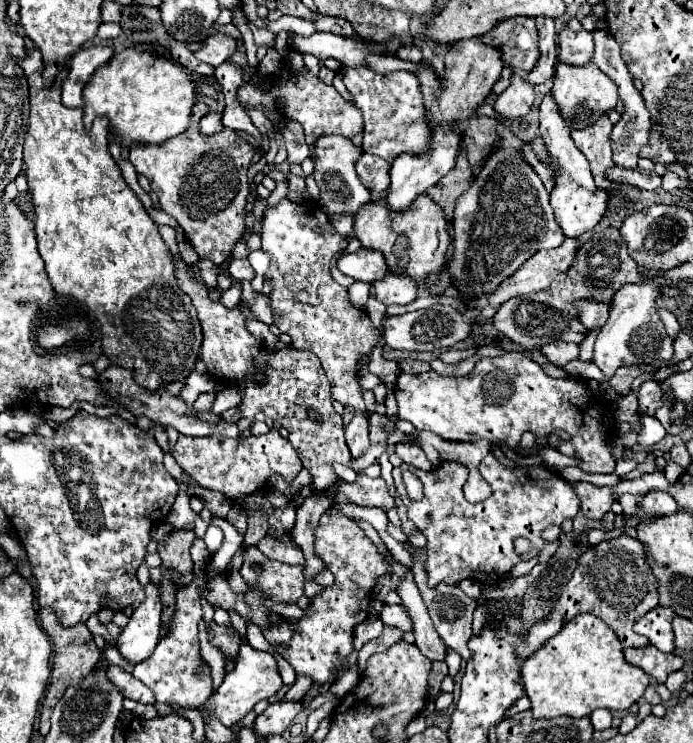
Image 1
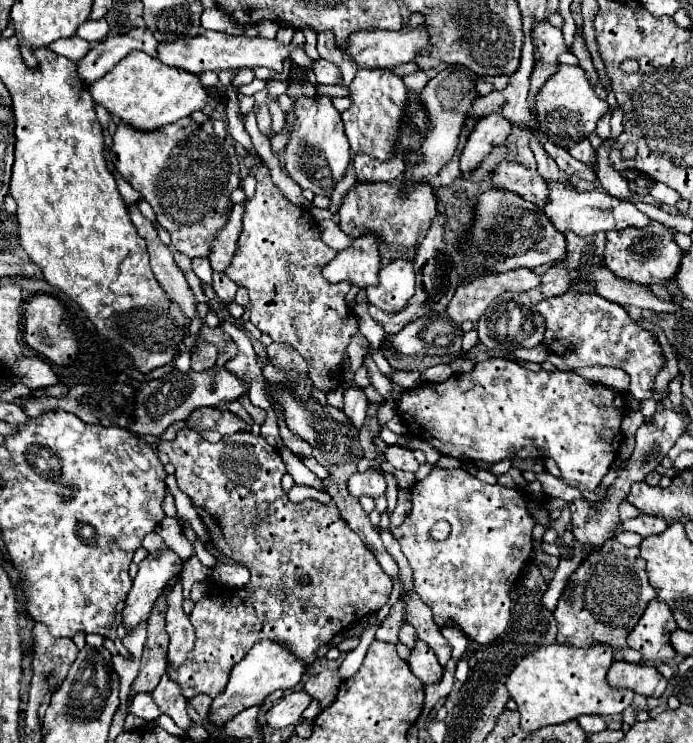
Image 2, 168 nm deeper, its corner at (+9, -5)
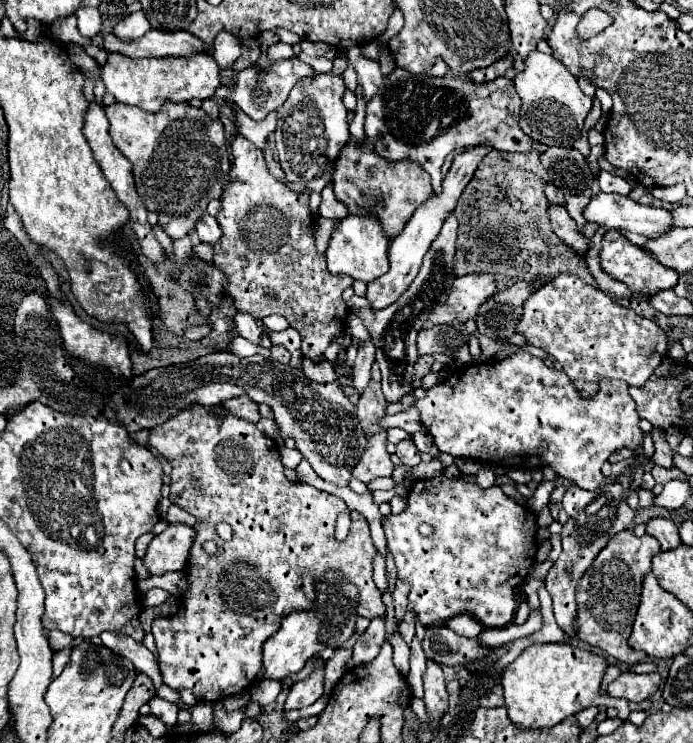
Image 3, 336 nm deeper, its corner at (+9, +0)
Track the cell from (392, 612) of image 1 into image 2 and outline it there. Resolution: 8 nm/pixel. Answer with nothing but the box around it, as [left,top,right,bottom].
[400,623,418,649]

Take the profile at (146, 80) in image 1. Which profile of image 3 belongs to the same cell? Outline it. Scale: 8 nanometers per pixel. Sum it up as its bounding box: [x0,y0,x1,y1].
[102,54,220,112]

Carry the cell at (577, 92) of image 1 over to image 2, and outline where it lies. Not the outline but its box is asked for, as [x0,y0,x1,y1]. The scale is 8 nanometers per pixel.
[536,65,608,149]

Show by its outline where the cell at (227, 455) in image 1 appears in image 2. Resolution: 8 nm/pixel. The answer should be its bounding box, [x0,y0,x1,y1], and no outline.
[158,429,392,699]

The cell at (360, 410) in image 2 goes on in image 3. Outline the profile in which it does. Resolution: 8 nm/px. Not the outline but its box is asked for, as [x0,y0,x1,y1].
[352,342,374,394]

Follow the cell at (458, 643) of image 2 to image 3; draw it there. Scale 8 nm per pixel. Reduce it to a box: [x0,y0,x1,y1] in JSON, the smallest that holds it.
[446,614,482,638]

